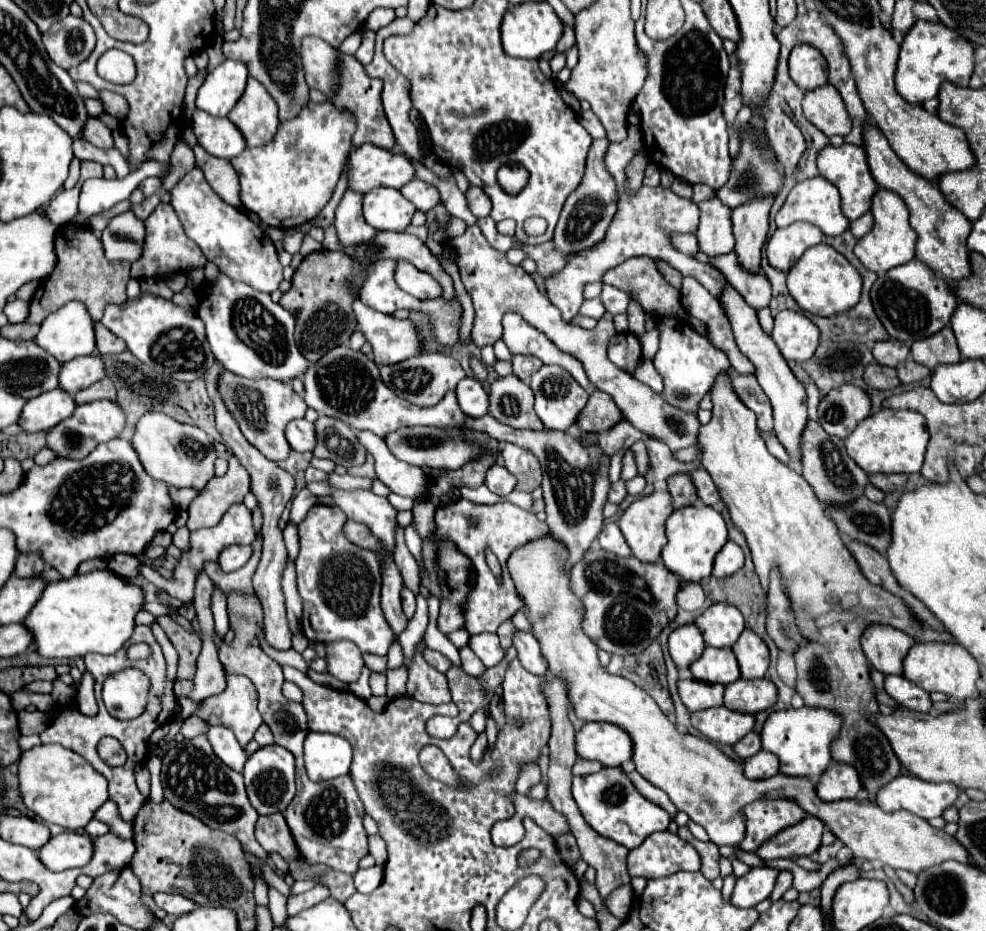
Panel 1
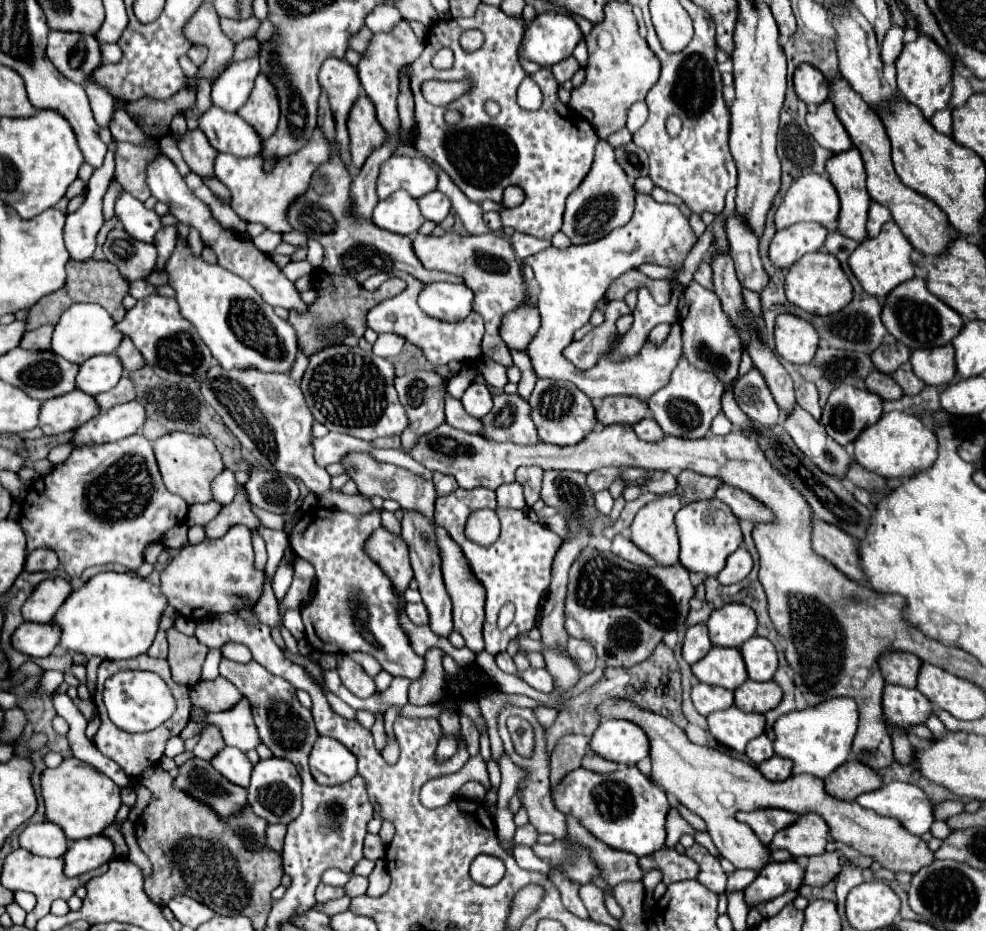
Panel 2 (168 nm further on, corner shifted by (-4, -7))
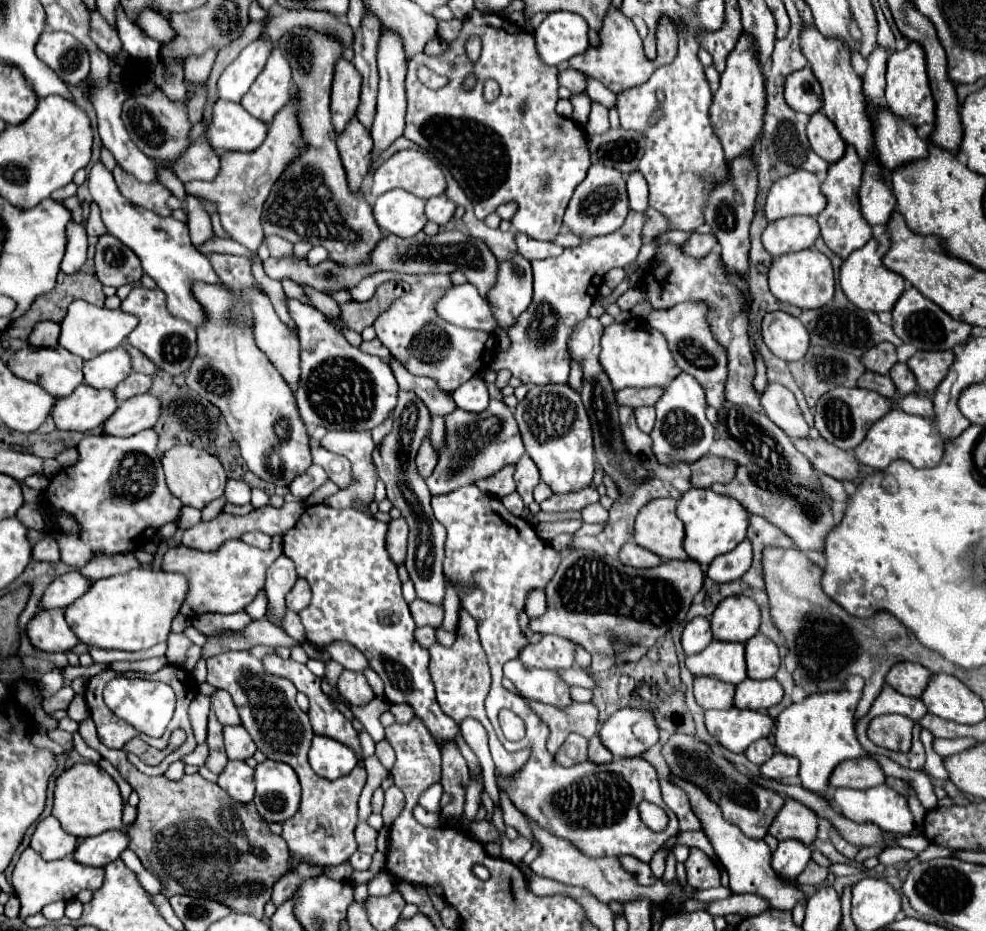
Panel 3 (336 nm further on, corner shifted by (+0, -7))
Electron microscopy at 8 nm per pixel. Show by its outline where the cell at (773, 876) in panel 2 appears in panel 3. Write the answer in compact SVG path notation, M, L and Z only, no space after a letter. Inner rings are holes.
M780 842L772 854L772 868L786 882L796 882L810 860L810 848L802 842Z

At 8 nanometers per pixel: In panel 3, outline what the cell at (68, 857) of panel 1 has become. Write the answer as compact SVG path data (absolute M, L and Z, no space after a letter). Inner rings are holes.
M108 830L104 834L84 838L74 850L74 860L84 866L106 866L114 862L128 846L128 836L120 830Z

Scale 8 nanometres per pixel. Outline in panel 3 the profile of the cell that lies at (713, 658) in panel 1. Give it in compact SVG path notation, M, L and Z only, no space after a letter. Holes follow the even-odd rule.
M712 640L708 648L700 654L686 658L686 668L696 676L716 678L728 684L738 684L746 680L746 662L744 662L744 644Z

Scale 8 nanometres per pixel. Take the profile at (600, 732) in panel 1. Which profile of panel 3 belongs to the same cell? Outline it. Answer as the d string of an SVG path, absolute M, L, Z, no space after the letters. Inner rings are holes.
M622 708L602 724L598 736L616 758L636 758L658 742L658 728L650 712Z

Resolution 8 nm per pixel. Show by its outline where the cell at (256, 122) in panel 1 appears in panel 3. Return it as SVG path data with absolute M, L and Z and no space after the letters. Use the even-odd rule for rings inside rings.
M278 48L272 50L264 70L258 74L250 90L242 98L244 110L248 110L254 118L262 122L272 122L274 114L288 102L290 98L292 72L288 60L282 56Z

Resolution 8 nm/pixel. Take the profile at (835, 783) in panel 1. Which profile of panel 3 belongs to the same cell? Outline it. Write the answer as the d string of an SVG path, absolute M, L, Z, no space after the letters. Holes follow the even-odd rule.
M856 758L856 760L844 760L834 768L830 776L830 788L868 790L884 784L884 780L886 776L882 768L876 764L876 760Z

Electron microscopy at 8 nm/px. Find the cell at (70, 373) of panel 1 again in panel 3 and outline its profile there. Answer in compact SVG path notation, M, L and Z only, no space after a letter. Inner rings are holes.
M118 346L118 350L110 350L108 354L100 354L84 362L84 380L92 388L114 390L130 372L132 364L128 352L122 346Z

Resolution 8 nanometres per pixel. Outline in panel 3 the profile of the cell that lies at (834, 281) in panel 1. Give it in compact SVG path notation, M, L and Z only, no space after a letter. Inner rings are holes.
M812 248L790 252L786 256L774 258L772 270L770 270L770 290L776 294L780 302L788 302L798 308L816 310L832 302L834 298L834 272L830 260Z

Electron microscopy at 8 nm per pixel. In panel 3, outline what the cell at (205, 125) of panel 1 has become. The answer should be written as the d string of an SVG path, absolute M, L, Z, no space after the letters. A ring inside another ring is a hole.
M216 100L206 140L220 152L252 152L266 138L268 126L250 116L240 104Z

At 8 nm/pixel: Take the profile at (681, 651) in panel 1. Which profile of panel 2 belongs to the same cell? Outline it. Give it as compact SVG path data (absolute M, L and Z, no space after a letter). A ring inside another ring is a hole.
M696 624L696 626L690 626L686 630L684 644L682 644L682 656L688 664L702 660L708 654L710 648L712 648L712 642L710 642L710 636L708 636L706 624Z

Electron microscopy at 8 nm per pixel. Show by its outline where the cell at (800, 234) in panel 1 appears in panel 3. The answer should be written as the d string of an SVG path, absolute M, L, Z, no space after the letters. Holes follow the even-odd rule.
M812 216L780 218L780 222L770 222L762 234L764 248L774 256L784 256L814 246L820 234L820 226Z

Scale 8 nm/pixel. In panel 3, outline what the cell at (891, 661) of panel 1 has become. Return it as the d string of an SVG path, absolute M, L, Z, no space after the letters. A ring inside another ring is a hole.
M896 662L886 674L886 682L904 696L920 696L928 684L930 670L916 662Z

